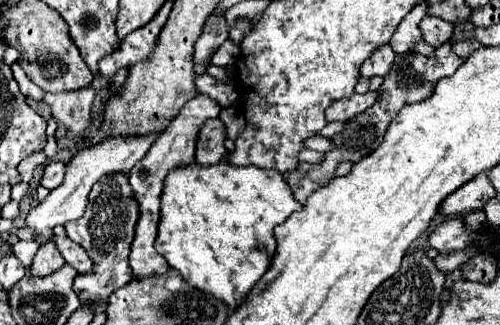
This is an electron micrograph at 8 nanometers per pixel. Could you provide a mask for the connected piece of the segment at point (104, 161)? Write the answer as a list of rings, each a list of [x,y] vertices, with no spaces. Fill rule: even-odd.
[[[157,133],[155,135],[147,135],[147,137],[111,137],[105,139],[103,143],[91,145],[87,149],[77,151],[71,161],[67,163],[67,171],[65,171],[65,181],[63,185],[59,185],[57,189],[53,189],[45,201],[37,203],[35,207],[31,207],[27,219],[25,219],[25,227],[31,229],[33,241],[43,245],[45,241],[49,241],[49,237],[53,235],[53,227],[57,225],[65,225],[67,221],[79,219],[87,207],[87,195],[91,191],[91,187],[105,175],[113,175],[113,173],[129,173],[131,167],[145,157],[145,153],[149,151],[149,147],[153,145]]]

